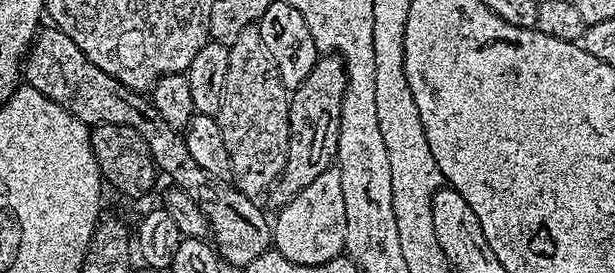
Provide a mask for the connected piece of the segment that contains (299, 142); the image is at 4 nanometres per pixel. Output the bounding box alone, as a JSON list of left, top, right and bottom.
[267,55,345,210]

